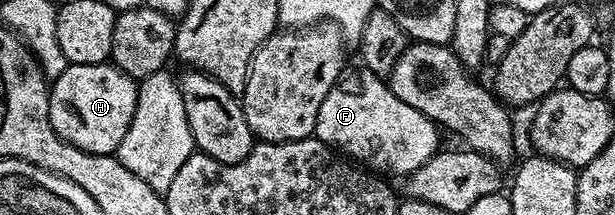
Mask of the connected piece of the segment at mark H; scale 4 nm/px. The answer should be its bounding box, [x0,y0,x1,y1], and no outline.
[47,63,138,156]

